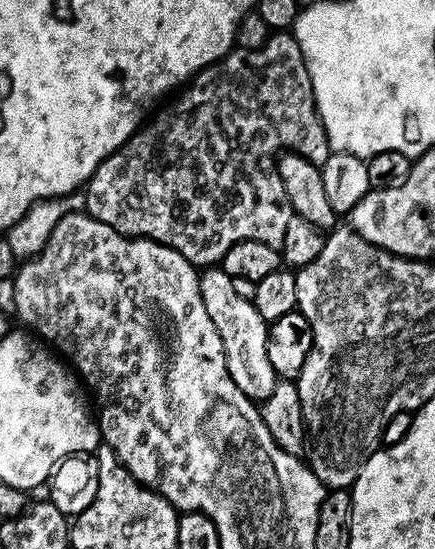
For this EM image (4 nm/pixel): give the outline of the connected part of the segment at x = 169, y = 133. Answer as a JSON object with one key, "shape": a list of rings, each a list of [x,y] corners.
{"shape":[[[274,31],[262,48],[234,47],[232,52],[228,52],[216,64],[207,66],[201,72],[197,72],[192,80],[188,81],[169,102],[169,108],[163,109],[161,113],[158,111],[148,121],[150,124],[146,128],[145,125],[138,127],[132,138],[118,152],[111,153],[97,167],[95,174],[83,189],[85,211],[90,216],[94,216],[99,222],[111,226],[119,234],[143,240],[154,240],[160,244],[165,244],[171,250],[183,254],[183,258],[187,258],[195,266],[216,265],[227,254],[227,250],[231,250],[231,246],[235,246],[244,240],[267,242],[271,247],[280,249],[283,242],[283,234],[287,234],[287,222],[291,222],[293,217],[293,207],[287,198],[287,190],[283,190],[283,182],[277,173],[277,157],[284,152],[294,152],[303,158],[307,158],[307,162],[320,166],[327,162],[331,151],[327,130],[323,126],[320,114],[317,112],[317,103],[313,97],[311,78],[307,74],[307,66],[299,50],[299,42],[293,37],[292,31]]]}

